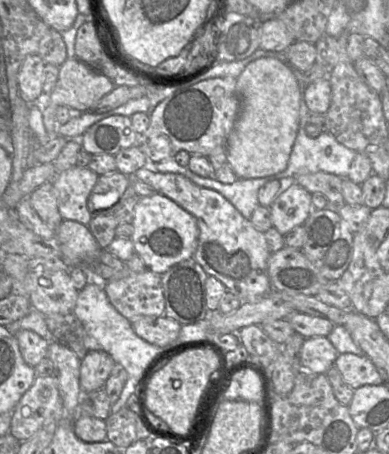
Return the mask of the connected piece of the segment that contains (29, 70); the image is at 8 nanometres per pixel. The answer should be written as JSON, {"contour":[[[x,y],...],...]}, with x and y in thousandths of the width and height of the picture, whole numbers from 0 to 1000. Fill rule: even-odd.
{"contour":[[[72,121],[62,130],[49,161],[49,209],[80,227],[111,203],[116,137],[98,121]]]}

